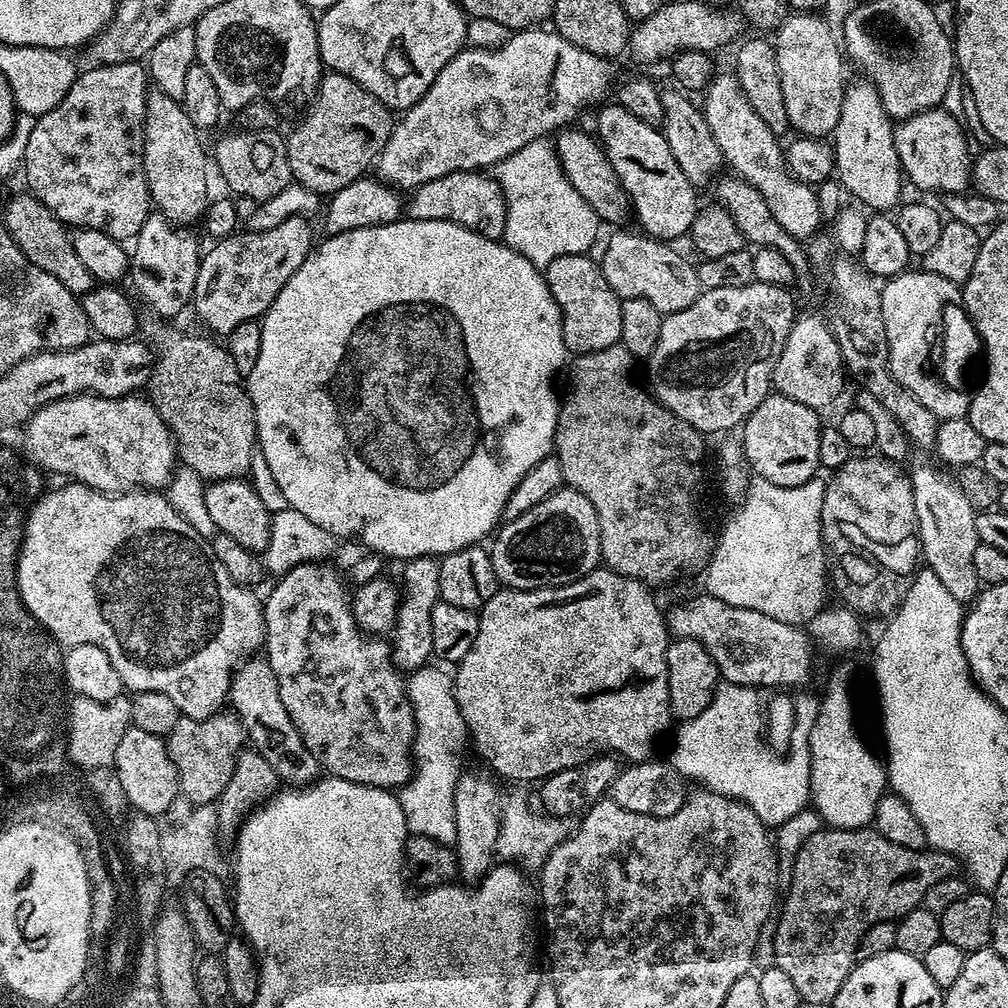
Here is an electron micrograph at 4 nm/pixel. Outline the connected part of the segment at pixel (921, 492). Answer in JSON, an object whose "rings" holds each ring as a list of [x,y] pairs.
{"rings":[[[916,464],[910,468],[914,490],[914,510],[918,514],[918,535],[922,560],[938,574],[938,582],[961,602],[968,602],[981,591],[980,580],[974,574],[974,550],[980,543],[976,529],[977,509],[962,494],[955,479],[940,476],[932,464]]]}

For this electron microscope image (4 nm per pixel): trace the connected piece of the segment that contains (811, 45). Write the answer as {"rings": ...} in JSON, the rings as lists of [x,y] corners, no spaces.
{"rings":[[[796,12],[774,32],[778,78],[782,82],[782,102],[786,102],[789,125],[801,135],[824,138],[831,135],[842,114],[845,57],[838,36],[820,14]]]}

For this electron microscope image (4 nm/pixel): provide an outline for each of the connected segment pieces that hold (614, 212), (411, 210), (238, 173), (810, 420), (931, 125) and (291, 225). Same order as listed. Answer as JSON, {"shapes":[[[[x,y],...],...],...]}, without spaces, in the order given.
{"shapes":[[[[578,126],[561,129],[556,138],[554,147],[563,172],[578,194],[582,194],[590,210],[594,210],[597,221],[616,224],[612,226],[623,225],[620,223],[630,216],[630,201],[599,139],[593,133],[583,132]]],[[[483,171],[455,172],[418,186],[406,200],[409,220],[448,220],[491,240],[500,240],[506,226],[506,202],[498,182]]],[[[236,132],[233,136],[222,137],[216,144],[216,168],[228,183],[229,193],[254,198],[258,202],[274,198],[274,194],[286,190],[286,186],[293,183],[285,137],[280,137],[276,132]]],[[[770,394],[750,415],[744,419],[742,433],[742,447],[747,467],[756,471],[755,475],[766,482],[774,482],[774,486],[802,486],[802,482],[813,479],[817,475],[820,463],[818,462],[818,438],[822,421],[821,413],[817,409],[796,402],[794,398],[784,395]]],[[[942,106],[901,119],[893,127],[892,137],[903,175],[907,179],[909,176],[924,192],[967,193],[970,188],[970,155],[964,127]]],[[[298,215],[294,218],[286,218],[282,226],[274,226],[274,230],[262,230],[261,232],[245,231],[245,236],[231,234],[217,239],[212,249],[203,253],[196,279],[196,291],[194,293],[194,308],[196,304],[196,316],[209,328],[211,335],[216,338],[226,338],[238,326],[247,320],[256,320],[263,317],[268,307],[274,302],[274,298],[286,286],[286,282],[302,266],[302,262],[308,257],[308,253],[314,247],[312,240],[312,228],[305,217]]]]}

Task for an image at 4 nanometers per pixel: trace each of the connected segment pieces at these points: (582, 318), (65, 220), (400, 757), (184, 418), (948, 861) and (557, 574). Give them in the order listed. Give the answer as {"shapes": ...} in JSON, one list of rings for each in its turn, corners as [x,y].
{"shapes":[[[[581,254],[554,258],[554,262],[543,269],[550,294],[560,307],[564,341],[572,354],[606,350],[619,344],[622,334],[621,297],[616,295],[610,282],[606,282],[599,263],[590,257],[591,255]]],[[[131,60],[121,64],[96,64],[92,66],[89,72],[81,71],[77,75],[73,85],[70,86],[69,92],[58,103],[58,106],[54,106],[49,113],[43,113],[35,117],[30,130],[30,138],[26,142],[22,173],[24,172],[25,178],[28,179],[27,191],[35,196],[36,199],[42,201],[65,226],[71,226],[73,229],[93,228],[94,230],[102,230],[116,240],[128,242],[136,237],[138,230],[146,222],[146,218],[150,215],[150,197],[149,184],[143,164],[143,142],[144,115],[146,114],[146,98],[149,91],[150,77],[143,63]]],[[[317,562],[314,564],[303,564],[294,566],[289,572],[283,573],[280,580],[272,588],[268,600],[263,601],[264,609],[264,638],[266,641],[266,659],[268,665],[274,670],[278,678],[278,694],[282,694],[282,706],[290,714],[298,734],[302,734],[302,742],[314,754],[314,758],[320,763],[321,769],[329,776],[337,776],[343,780],[349,780],[355,784],[369,784],[375,788],[387,788],[399,790],[412,779],[414,771],[414,753],[412,741],[416,739],[416,719],[412,713],[412,703],[406,695],[406,680],[399,668],[392,662],[392,650],[389,641],[384,638],[377,638],[372,634],[362,634],[356,619],[352,613],[350,603],[350,588],[344,585],[344,580],[331,568],[331,563]]],[[[151,319],[152,320],[146,321],[145,324],[143,321],[142,324],[142,332],[148,335],[148,337],[146,337],[147,343],[158,353],[154,360],[155,368],[150,381],[150,389],[152,388],[150,399],[152,403],[156,405],[160,417],[164,419],[164,425],[168,427],[168,431],[172,433],[172,439],[176,441],[176,454],[179,463],[183,465],[183,467],[196,471],[205,482],[211,482],[213,480],[235,480],[243,477],[245,473],[249,471],[251,466],[251,455],[254,454],[254,450],[258,446],[258,441],[256,439],[256,411],[252,405],[252,400],[248,396],[245,385],[241,383],[241,373],[236,371],[236,367],[230,358],[227,347],[225,347],[223,343],[217,342],[212,338],[203,340],[200,336],[187,336],[186,333],[179,332],[176,328],[171,328],[171,326],[168,325],[171,323],[165,322],[163,319]]],[[[875,827],[823,829],[804,840],[804,845],[796,852],[792,860],[792,877],[788,880],[788,893],[784,896],[784,905],[779,905],[780,921],[776,924],[776,933],[772,936],[772,956],[775,967],[781,968],[794,982],[801,1001],[808,1004],[831,1005],[832,1000],[842,990],[842,982],[852,972],[858,960],[860,939],[870,926],[878,922],[897,921],[910,910],[921,907],[926,898],[926,890],[934,882],[953,875],[957,871],[955,856],[945,852],[929,850],[906,850],[882,838]]],[[[571,486],[538,502],[534,510],[526,510],[526,514],[508,520],[495,536],[490,555],[496,579],[504,588],[521,592],[557,588],[582,579],[601,563],[598,514],[592,503]]]]}

